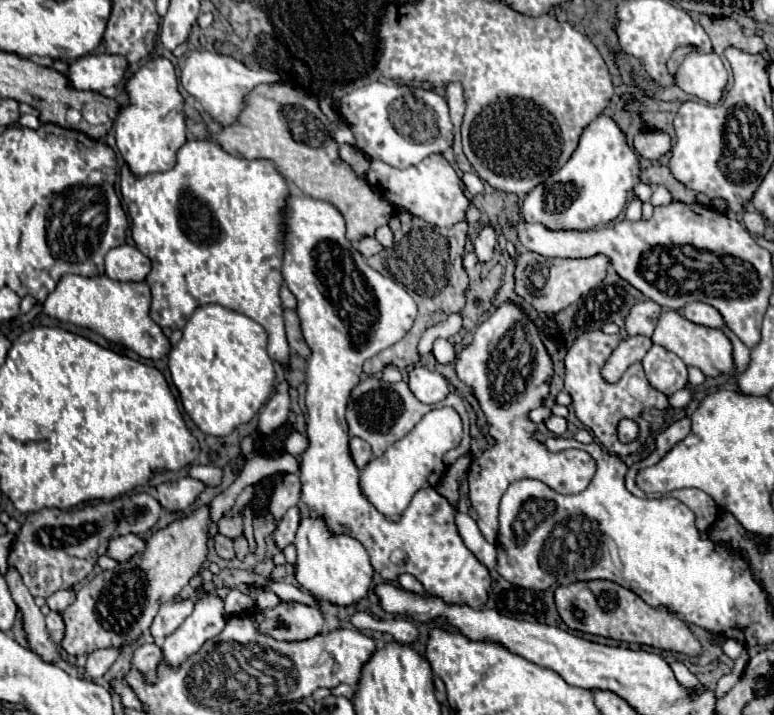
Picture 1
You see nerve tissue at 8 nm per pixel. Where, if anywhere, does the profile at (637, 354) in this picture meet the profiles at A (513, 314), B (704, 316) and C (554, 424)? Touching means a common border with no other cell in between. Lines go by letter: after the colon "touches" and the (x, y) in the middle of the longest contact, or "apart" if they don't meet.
A: apart
B: apart
C: apart

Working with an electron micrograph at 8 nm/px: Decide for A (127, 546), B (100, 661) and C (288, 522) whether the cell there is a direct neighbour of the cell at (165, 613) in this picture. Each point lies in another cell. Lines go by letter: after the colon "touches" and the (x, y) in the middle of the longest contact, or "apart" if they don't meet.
A: apart
B: apart
C: apart

